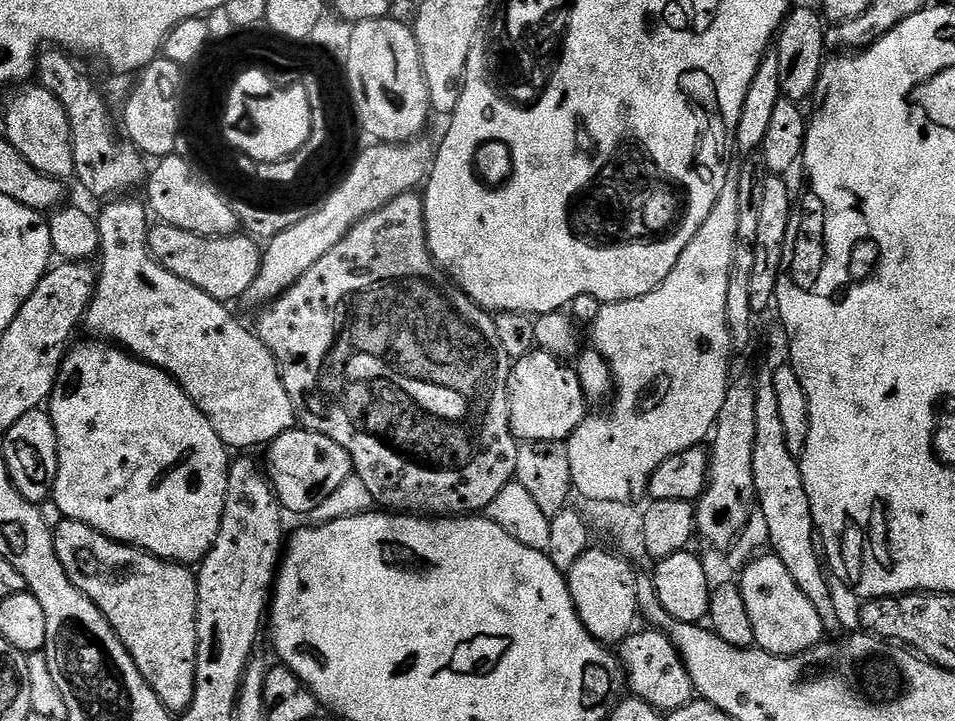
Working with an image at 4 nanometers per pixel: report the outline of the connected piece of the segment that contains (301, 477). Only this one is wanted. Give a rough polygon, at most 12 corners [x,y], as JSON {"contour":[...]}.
{"contour":[[297,426],[267,445],[285,513],[311,514],[353,475],[334,438]]}

